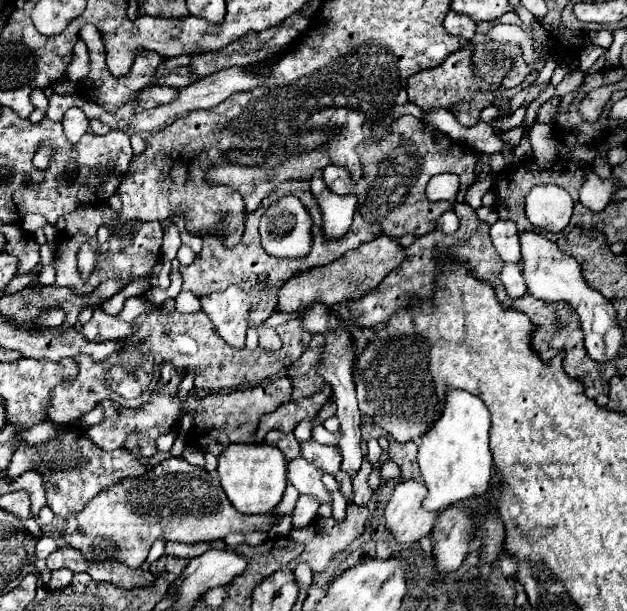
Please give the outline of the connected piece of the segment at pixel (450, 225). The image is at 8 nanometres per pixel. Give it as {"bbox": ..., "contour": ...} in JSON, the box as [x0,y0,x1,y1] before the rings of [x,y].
{"bbox":[436,210,459,235],"contour":[[[452,210],[443,213],[436,223],[436,229],[441,230],[446,235],[454,233],[458,227],[459,219]]]}

